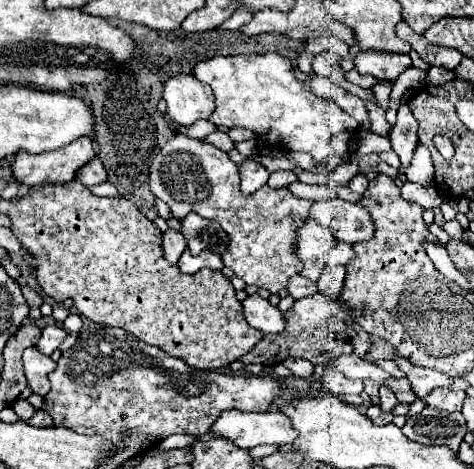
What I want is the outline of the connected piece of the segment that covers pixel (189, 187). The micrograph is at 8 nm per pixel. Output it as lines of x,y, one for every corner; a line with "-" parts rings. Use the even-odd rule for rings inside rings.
175,133
149,165
149,189
157,199
169,205
173,217
181,219
185,213
195,211
201,217
217,221
229,236
227,250
221,255
224,266
247,285
279,293
287,287
289,277
301,273
303,263
297,261
295,255
295,225
309,219
313,201
295,197
287,187
271,189
269,185
263,185
253,195
243,195
237,165
225,151
211,143

